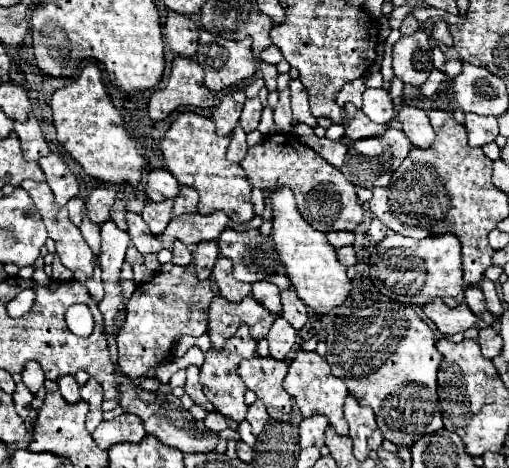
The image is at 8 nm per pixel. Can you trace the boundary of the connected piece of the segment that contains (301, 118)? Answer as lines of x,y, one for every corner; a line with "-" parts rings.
292,80
290,82
290,92
292,92
292,114
294,114
294,120
314,128
316,126
316,118
310,114
308,94
306,94
302,82
300,80

